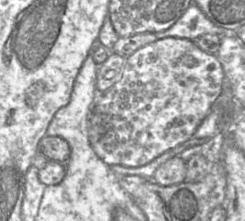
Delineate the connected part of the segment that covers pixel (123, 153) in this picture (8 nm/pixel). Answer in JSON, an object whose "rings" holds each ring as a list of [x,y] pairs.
{"rings":[[[178,37],[157,39],[132,53],[125,60],[120,79],[105,93],[99,94],[92,107],[88,121],[88,134],[91,146],[97,156],[107,165],[122,165],[125,167],[141,167],[163,154],[169,149],[191,139],[198,126],[208,115],[212,107],[218,102],[223,91],[224,71],[217,55],[209,54],[201,50],[193,40]]]}

